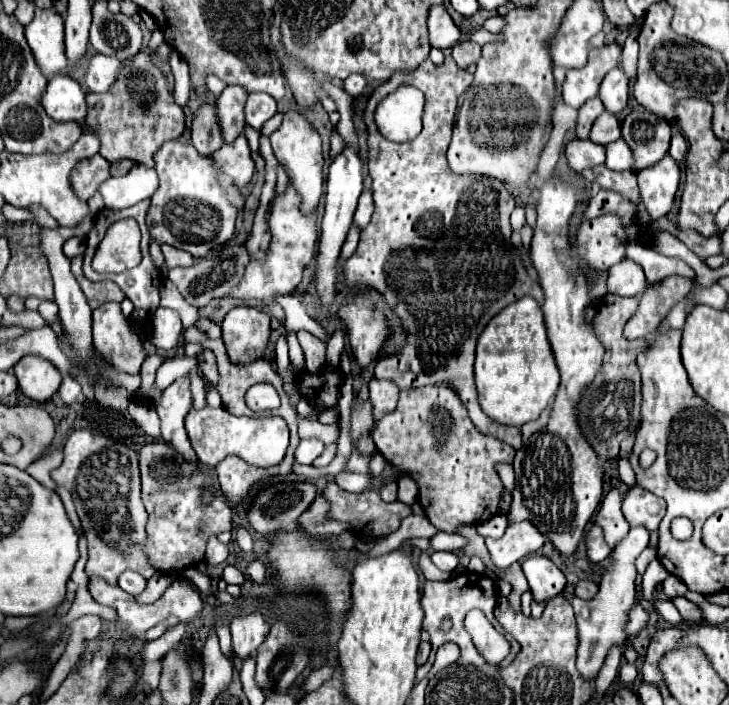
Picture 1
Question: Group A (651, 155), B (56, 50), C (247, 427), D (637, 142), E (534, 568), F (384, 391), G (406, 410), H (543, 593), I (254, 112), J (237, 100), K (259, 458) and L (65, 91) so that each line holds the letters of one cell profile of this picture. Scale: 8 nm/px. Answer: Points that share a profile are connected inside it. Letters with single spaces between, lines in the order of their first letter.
A D
B
C K
E H
F
G
I
J
L

